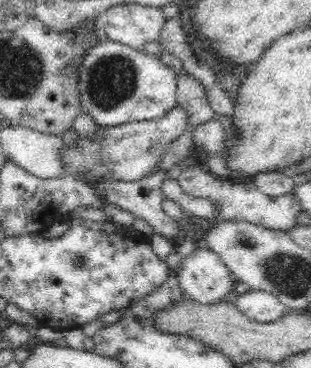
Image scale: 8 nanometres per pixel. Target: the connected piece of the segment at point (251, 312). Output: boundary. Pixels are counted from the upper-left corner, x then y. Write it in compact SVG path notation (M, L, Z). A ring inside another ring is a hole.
M254 290L238 295L235 305L248 318L260 322L275 321L289 312L276 296L262 290Z

